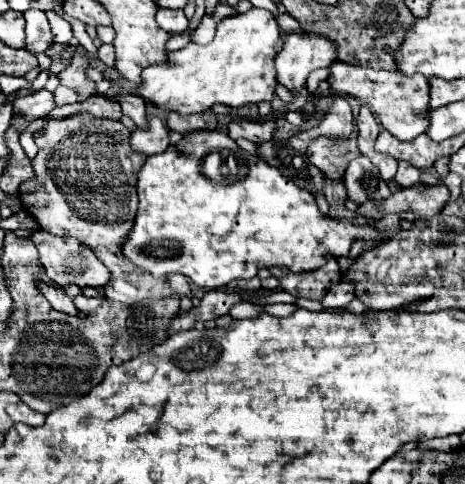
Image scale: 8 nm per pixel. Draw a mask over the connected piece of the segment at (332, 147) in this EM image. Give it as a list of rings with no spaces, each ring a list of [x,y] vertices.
[[[353,131],[345,139],[329,139],[329,137],[317,137],[309,141],[307,145],[307,157],[309,161],[319,167],[331,181],[337,181],[337,177],[347,169],[349,161],[359,155],[357,149],[357,133]]]

